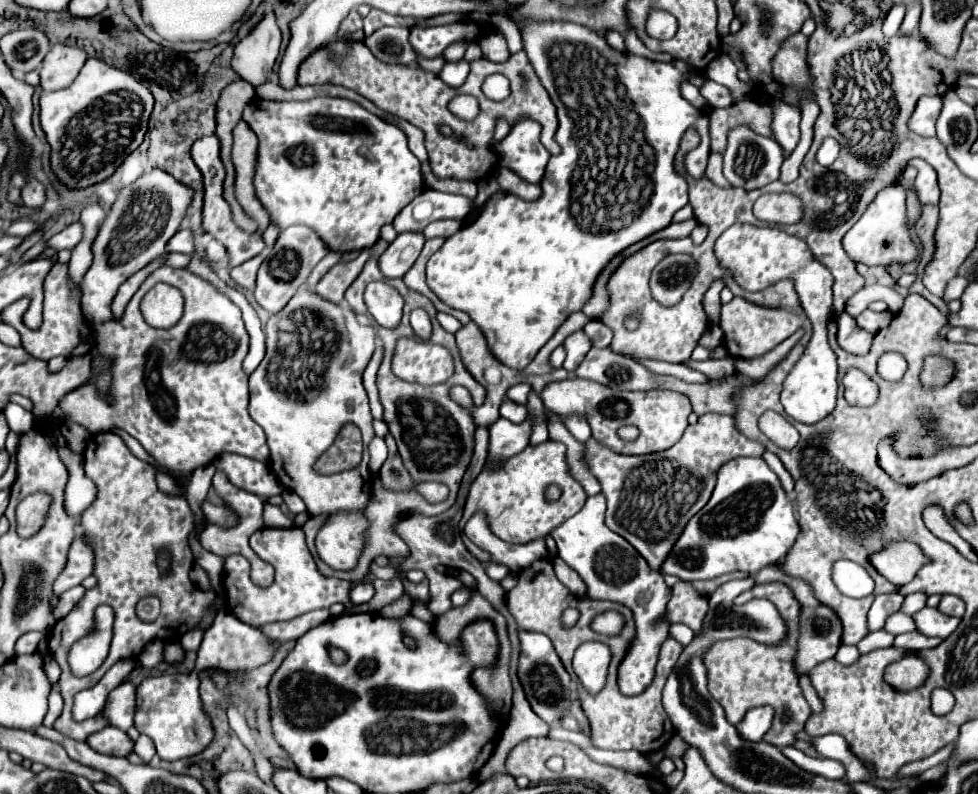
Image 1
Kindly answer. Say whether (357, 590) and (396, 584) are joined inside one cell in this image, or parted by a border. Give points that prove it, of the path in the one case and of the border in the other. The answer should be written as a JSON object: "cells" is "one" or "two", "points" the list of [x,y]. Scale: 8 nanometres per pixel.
{"cells":"two","points":[[353,606],[368,603],[368,601],[372,600],[375,594],[375,589],[373,588],[373,585],[370,583]]}

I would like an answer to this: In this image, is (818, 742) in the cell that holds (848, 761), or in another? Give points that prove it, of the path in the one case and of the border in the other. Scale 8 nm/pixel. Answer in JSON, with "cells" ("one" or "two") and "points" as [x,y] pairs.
{"cells":"one","points":[[834,751]]}

